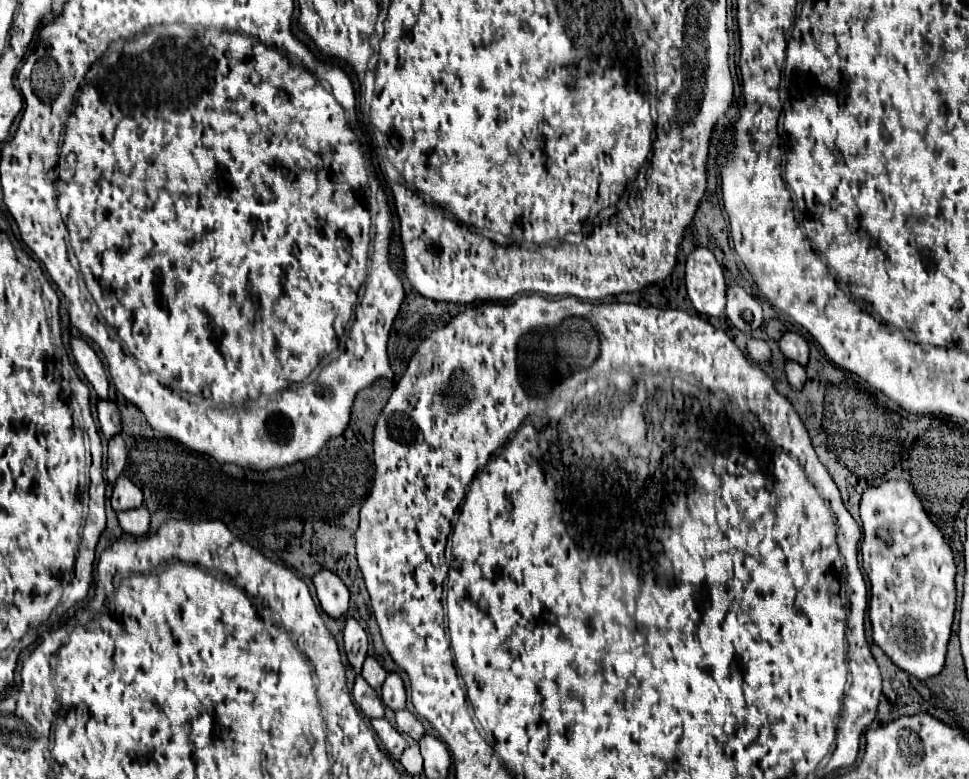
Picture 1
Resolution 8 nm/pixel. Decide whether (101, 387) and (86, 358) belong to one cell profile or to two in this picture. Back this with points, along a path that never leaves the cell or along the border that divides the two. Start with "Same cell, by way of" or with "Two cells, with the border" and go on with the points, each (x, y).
Same cell, by way of (90, 374)

